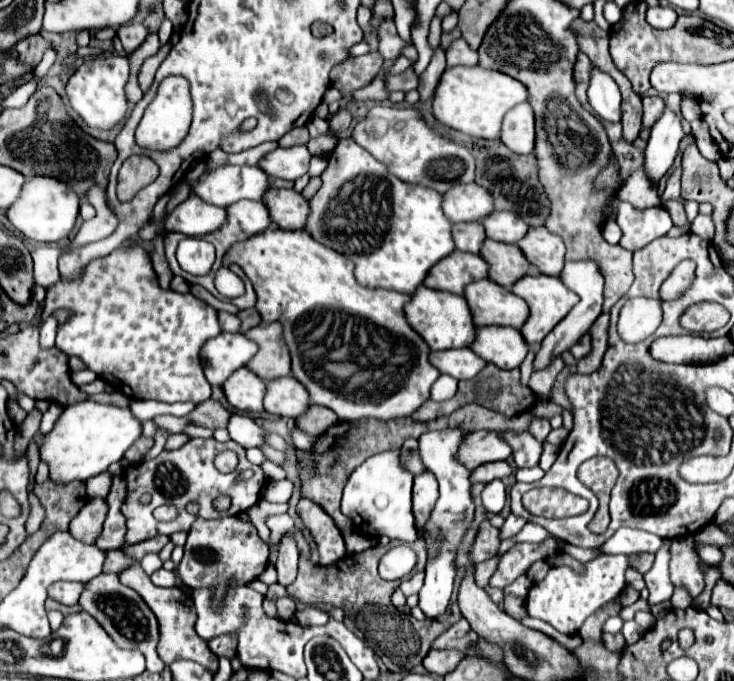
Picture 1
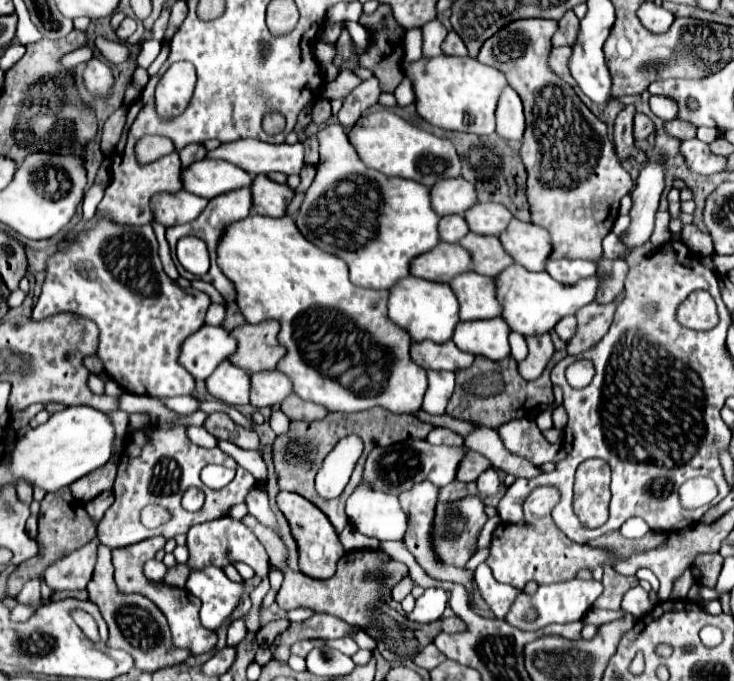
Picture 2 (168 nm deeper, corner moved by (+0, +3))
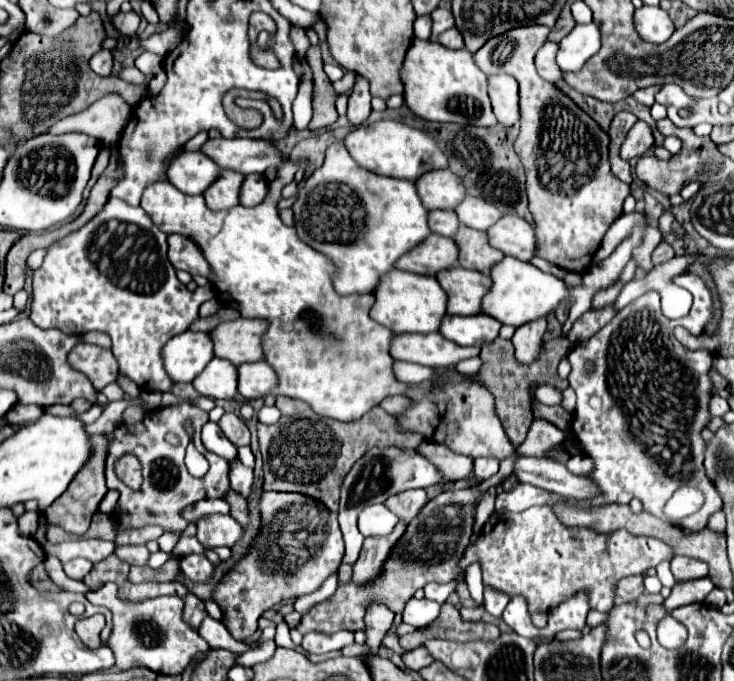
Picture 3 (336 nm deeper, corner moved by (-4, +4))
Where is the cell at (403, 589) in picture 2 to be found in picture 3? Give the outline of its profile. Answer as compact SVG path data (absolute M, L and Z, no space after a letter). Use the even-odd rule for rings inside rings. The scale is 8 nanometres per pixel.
M481 487L477 491L461 489L461 491L445 491L419 511L419 515L411 521L403 537L393 545L389 559L383 563L381 573L363 585L353 581L339 583L337 591L323 603L313 605L305 615L301 615L299 631L325 631L333 633L339 629L347 631L365 631L365 611L369 605L387 605L393 613L401 613L403 605L413 597L413 593L427 583L449 583L455 575L459 575L459 557L463 557L469 541L471 541L471 525L475 515L475 501L479 499Z

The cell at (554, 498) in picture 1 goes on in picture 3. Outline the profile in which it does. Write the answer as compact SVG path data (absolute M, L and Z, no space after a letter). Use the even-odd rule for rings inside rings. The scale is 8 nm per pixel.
M531 507L521 513L493 513L483 527L479 539L471 543L459 559L461 573L455 581L463 581L465 569L473 563L481 565L483 585L497 589L509 599L523 597L529 613L555 609L575 593L585 591L591 609L609 611L615 599L619 579L629 575L643 575L647 569L657 567L673 553L655 537L631 535L625 529L613 533L597 533L587 527L565 527L555 513L543 507Z

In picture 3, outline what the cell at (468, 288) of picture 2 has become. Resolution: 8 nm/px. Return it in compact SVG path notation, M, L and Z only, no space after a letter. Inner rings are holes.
M463 267L439 271L435 279L447 293L449 315L477 315L481 311L481 299L491 285L489 275Z

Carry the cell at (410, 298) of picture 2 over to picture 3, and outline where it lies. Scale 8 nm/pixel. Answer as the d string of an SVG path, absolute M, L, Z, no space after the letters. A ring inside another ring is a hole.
M391 269L379 279L373 291L373 297L375 297L375 303L369 311L371 319L385 325L393 333L433 333L437 331L445 315L445 305L447 305L447 293L441 289L435 277L417 275L417 273L399 271L399 269Z

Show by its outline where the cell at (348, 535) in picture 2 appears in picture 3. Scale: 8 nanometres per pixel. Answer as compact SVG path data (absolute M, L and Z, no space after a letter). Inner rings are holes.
M375 447L371 451L367 451L353 467L351 471L345 475L343 483L341 483L341 499L339 499L339 525L345 537L345 555L341 563L349 563L353 565L359 557L361 545L363 545L363 535L357 529L357 515L359 515L359 507L367 505L367 503L381 503L391 495L397 495L401 491L407 489L419 489L419 487L431 487L441 483L443 479L439 477L439 471L435 471L435 467L425 461L425 457L417 455L413 449L397 449L397 447Z

